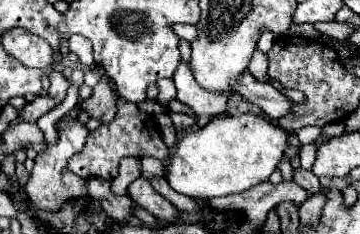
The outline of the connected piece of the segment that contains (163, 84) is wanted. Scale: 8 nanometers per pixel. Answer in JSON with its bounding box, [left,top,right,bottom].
[157,79,175,113]

